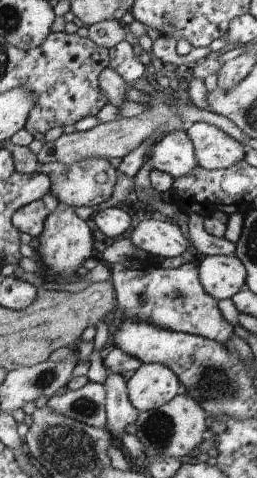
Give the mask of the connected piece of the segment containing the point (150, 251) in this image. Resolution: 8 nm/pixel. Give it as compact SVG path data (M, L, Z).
M158 215L142 220L133 229L130 240L147 255L169 259L192 249L191 241L183 236L181 227L175 221Z

